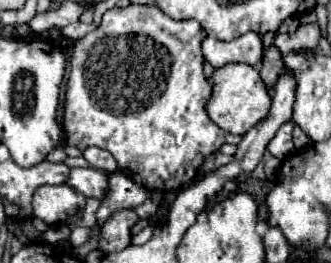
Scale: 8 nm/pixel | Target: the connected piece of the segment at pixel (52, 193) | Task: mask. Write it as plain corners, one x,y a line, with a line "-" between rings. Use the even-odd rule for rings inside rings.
41,186
33,194
33,216
41,218
47,226
65,222
85,206
85,196
77,194
71,186

